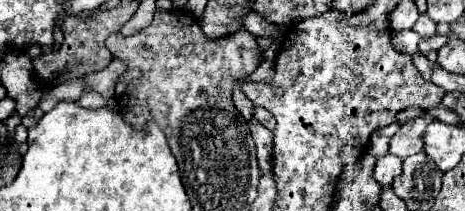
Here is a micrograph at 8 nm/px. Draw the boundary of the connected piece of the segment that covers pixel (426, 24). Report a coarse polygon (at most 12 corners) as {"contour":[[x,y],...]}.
{"contour":[[419,19],[413,31],[421,37],[435,35],[435,23],[431,19]]}

